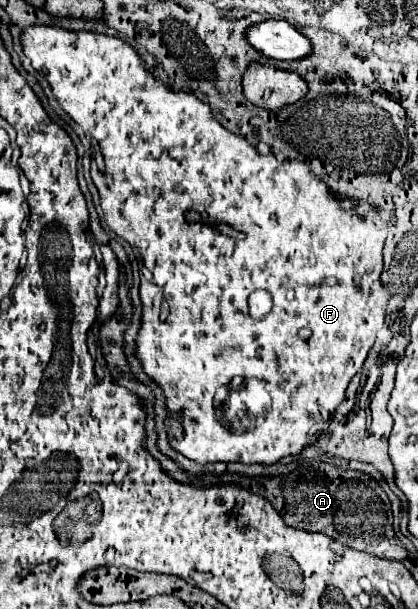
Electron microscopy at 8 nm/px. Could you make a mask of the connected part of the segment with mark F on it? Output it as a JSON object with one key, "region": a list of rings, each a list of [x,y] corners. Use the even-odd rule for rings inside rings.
{"region":[[[30,26],[22,34],[22,46],[24,46],[24,54],[32,60],[32,66],[36,70],[40,70],[44,74],[44,78],[50,82],[52,92],[54,92],[56,100],[60,102],[60,106],[64,108],[64,112],[76,124],[80,124],[84,128],[84,134],[96,144],[96,152],[102,154],[102,158],[104,158],[104,172],[100,174],[100,168],[98,168],[96,158],[94,158],[94,162],[92,162],[92,180],[94,180],[94,184],[96,184],[96,188],[100,192],[100,198],[102,198],[100,206],[102,206],[102,212],[104,212],[104,220],[142,258],[142,266],[144,266],[142,282],[140,282],[142,330],[140,330],[140,336],[136,338],[136,356],[140,358],[144,372],[150,378],[154,378],[162,386],[162,390],[166,394],[168,412],[170,412],[170,418],[168,418],[170,436],[172,436],[172,426],[176,426],[176,428],[180,428],[184,432],[182,438],[172,438],[170,440],[172,448],[182,452],[186,458],[198,460],[198,462],[246,462],[246,464],[262,462],[262,464],[274,464],[282,456],[298,454],[306,444],[315,443],[318,434],[310,437],[310,428],[316,422],[328,422],[332,418],[334,410],[344,400],[344,392],[346,392],[348,382],[362,368],[362,364],[366,360],[366,354],[368,354],[368,350],[372,348],[372,344],[376,340],[376,332],[384,326],[384,310],[386,310],[386,302],[388,302],[388,292],[380,284],[380,276],[383,271],[382,251],[384,240],[386,240],[386,222],[380,218],[378,210],[368,206],[368,204],[358,204],[354,216],[348,216],[340,208],[338,198],[332,192],[328,192],[328,188],[318,178],[314,178],[314,174],[308,170],[308,166],[304,162],[298,162],[298,160],[278,162],[276,156],[272,156],[272,154],[266,154],[266,156],[258,154],[256,148],[250,146],[242,136],[232,134],[226,128],[222,128],[212,118],[208,104],[198,100],[194,94],[174,92],[168,86],[164,86],[160,80],[156,80],[144,68],[144,62],[136,54],[136,50],[130,48],[120,38],[112,38],[112,36],[104,36],[104,34],[92,34],[92,32],[68,32],[68,30],[54,28],[54,26]],[[188,212],[204,214],[212,224],[206,224],[204,218],[194,220],[194,216],[190,220],[190,218],[186,218]],[[218,224],[226,224],[226,226],[230,226],[234,230],[240,230],[240,232],[222,230]],[[192,228],[194,230],[202,228],[202,232],[212,234],[212,236],[206,236],[206,240],[208,240],[206,252],[212,254],[212,258],[206,258],[206,272],[188,270],[188,232],[192,232]],[[256,288],[266,288],[274,296],[272,312],[262,322],[254,322],[252,318],[248,318],[248,304],[246,304],[246,300],[248,300],[248,294],[254,292]],[[236,374],[250,374],[250,376],[256,376],[258,380],[266,382],[266,390],[272,396],[272,412],[264,418],[264,426],[262,428],[258,426],[254,430],[246,430],[242,434],[226,430],[218,422],[218,418],[214,416],[214,406],[212,406],[212,398],[214,398],[216,390],[220,386],[228,384],[230,378],[234,378]]]}

